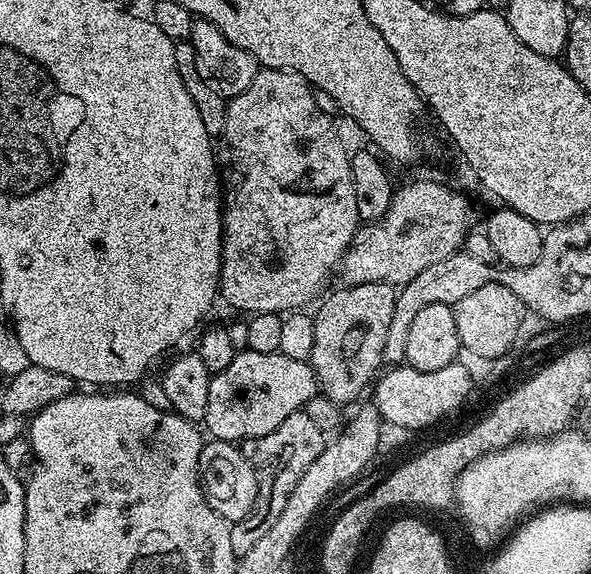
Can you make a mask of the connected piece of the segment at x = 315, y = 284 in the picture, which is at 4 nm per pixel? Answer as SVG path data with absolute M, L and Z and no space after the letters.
M262 67L252 77L252 85L248 89L235 94L226 105L226 128L223 129L220 142L220 183L224 188L222 205L222 277L220 280L220 295L224 300L234 303L238 311L257 313L272 311L289 313L295 309L305 308L305 303L313 304L323 294L322 286L330 274L335 274L336 268L342 262L342 254L350 248L354 235L358 232L360 220L356 189L350 168L351 152L346 151L338 131L334 128L335 120L326 115L316 105L315 88L300 73L287 71L280 67Z

